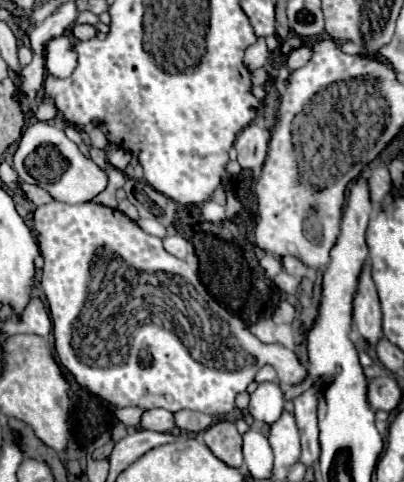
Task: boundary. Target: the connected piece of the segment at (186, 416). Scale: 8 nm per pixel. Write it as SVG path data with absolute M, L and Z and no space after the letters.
M180 409L174 413L174 421L176 421L176 427L182 429L182 431L192 431L192 433L198 433L198 431L204 431L212 425L212 417L210 415L204 415L204 413L198 413L198 411L190 411L190 409Z

